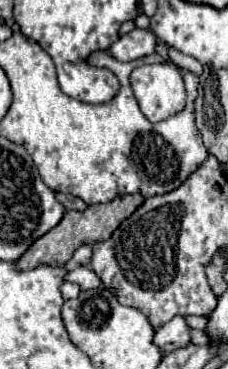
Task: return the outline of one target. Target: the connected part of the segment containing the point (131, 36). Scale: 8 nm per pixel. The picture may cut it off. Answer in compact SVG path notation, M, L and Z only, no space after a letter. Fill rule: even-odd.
M135 28L129 34L123 34L105 52L109 56L115 56L121 62L129 62L129 60L137 60L137 58L143 58L143 56L155 52L155 44L157 44L157 38L151 30Z

